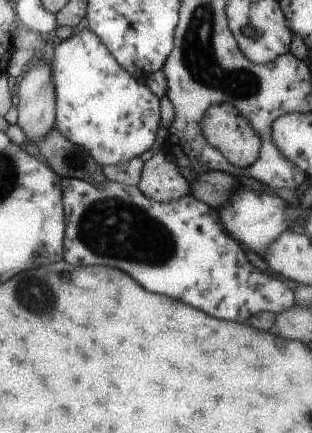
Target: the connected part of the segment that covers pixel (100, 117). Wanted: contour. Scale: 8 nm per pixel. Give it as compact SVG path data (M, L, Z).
M88 28L70 34L67 40L56 47L52 60L52 80L56 88L55 128L74 144L88 150L91 158L96 158L100 165L116 165L153 148L156 130L161 122L160 98L150 92L145 79L134 79L132 74L122 69L106 46L98 40L98 36Z

